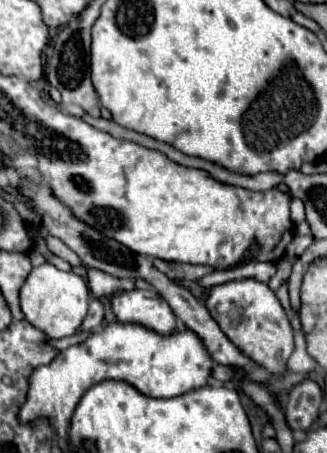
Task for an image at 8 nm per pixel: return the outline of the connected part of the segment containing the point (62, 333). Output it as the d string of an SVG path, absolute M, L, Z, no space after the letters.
M47 262L41 266L35 266L19 290L19 304L25 318L53 340L65 338L77 332L79 324L87 316L89 300L91 300L89 288L81 276L77 276L75 272L63 272Z

